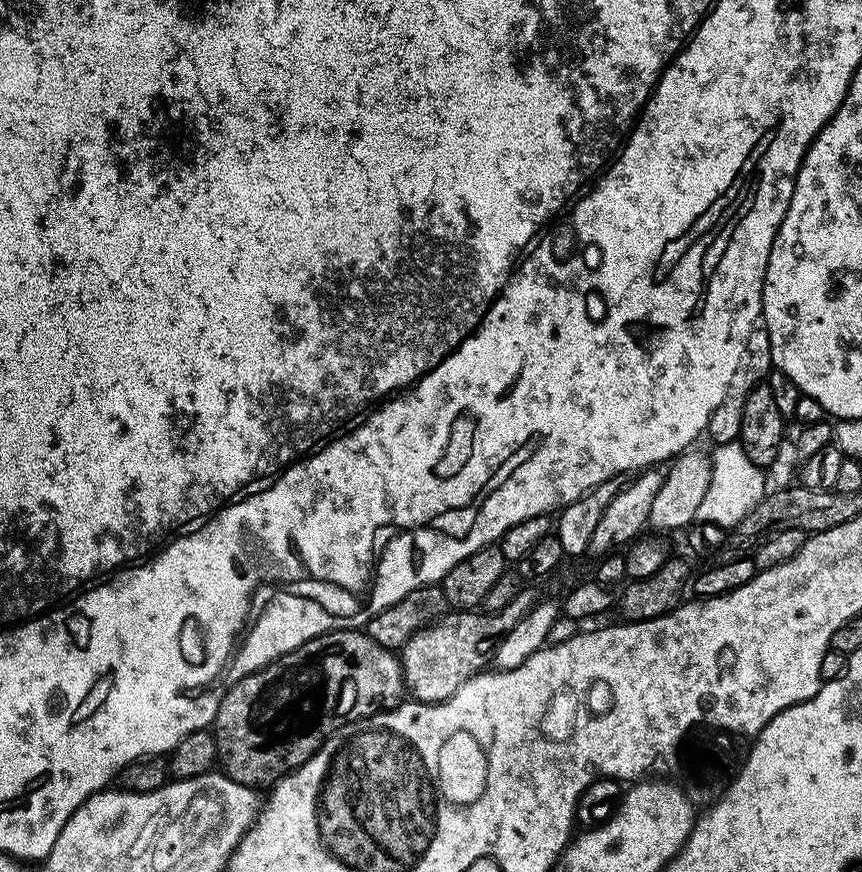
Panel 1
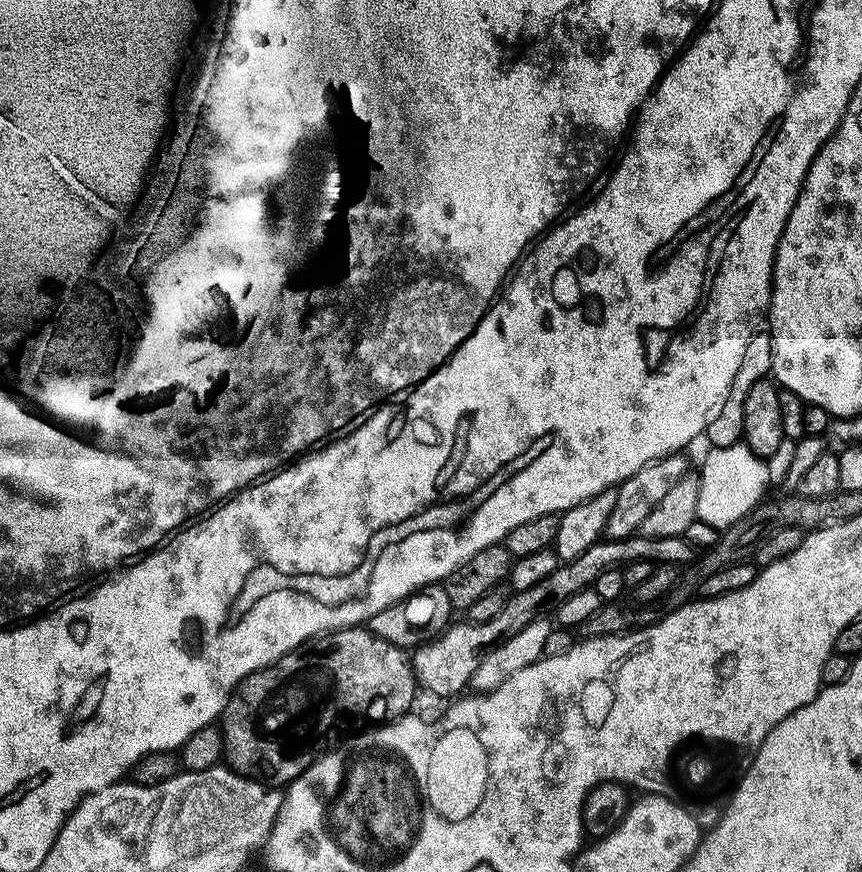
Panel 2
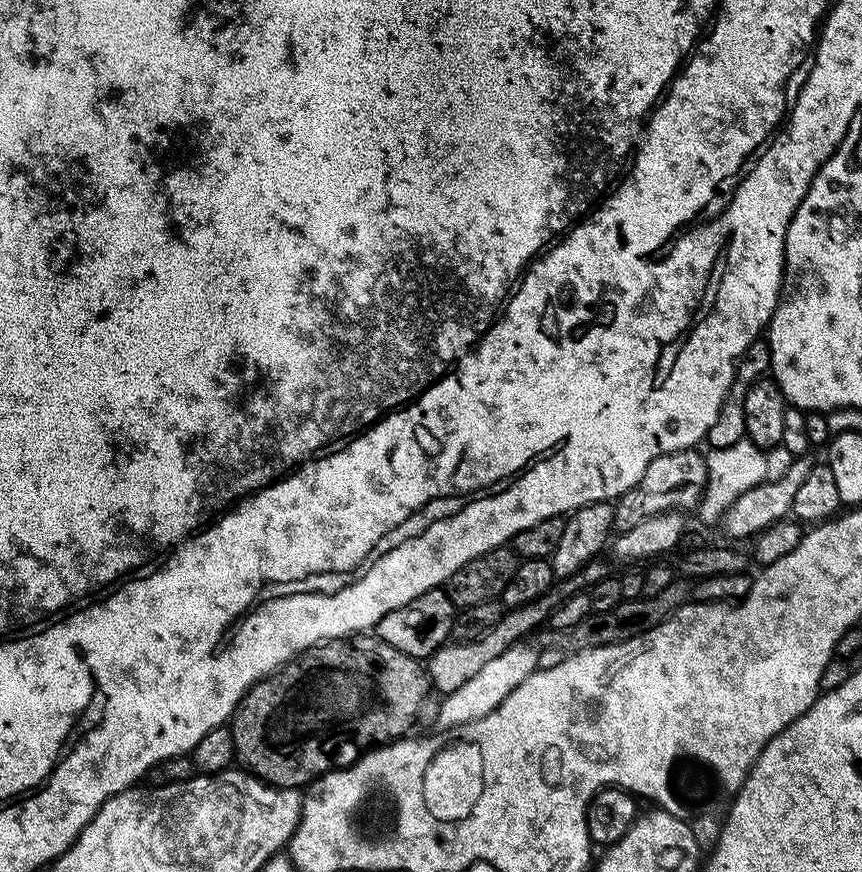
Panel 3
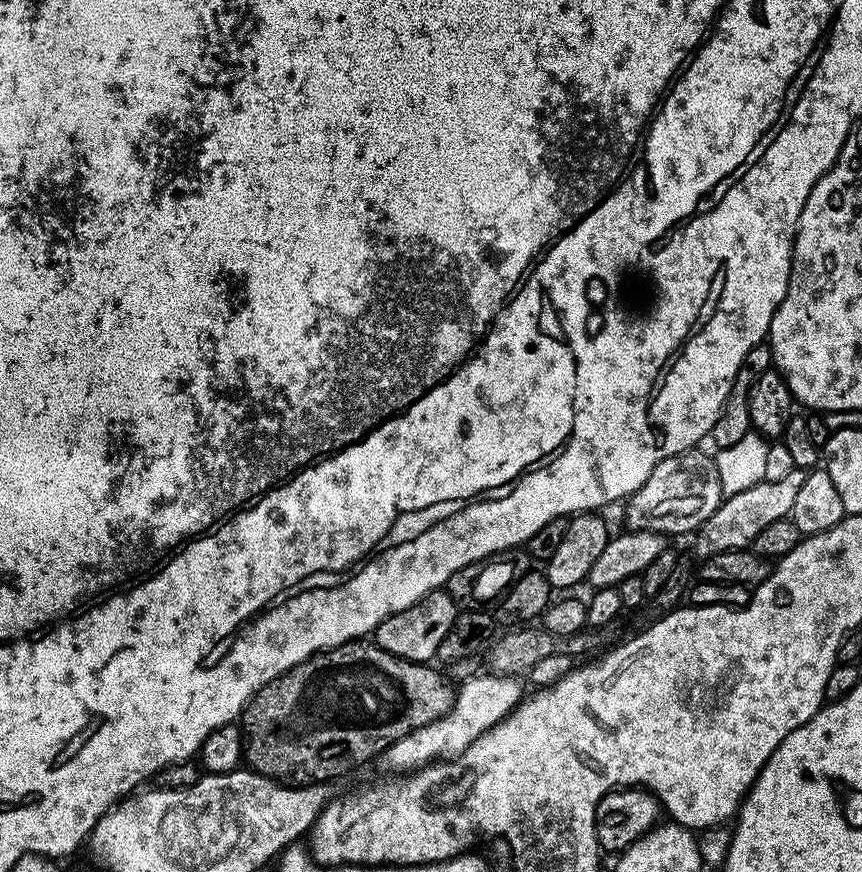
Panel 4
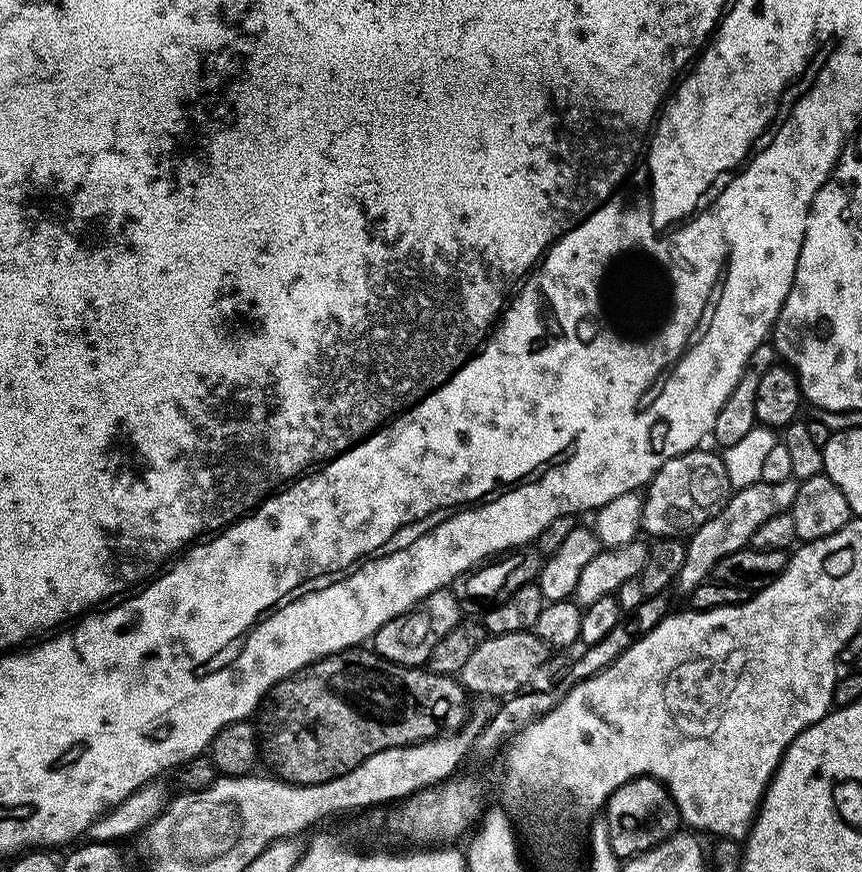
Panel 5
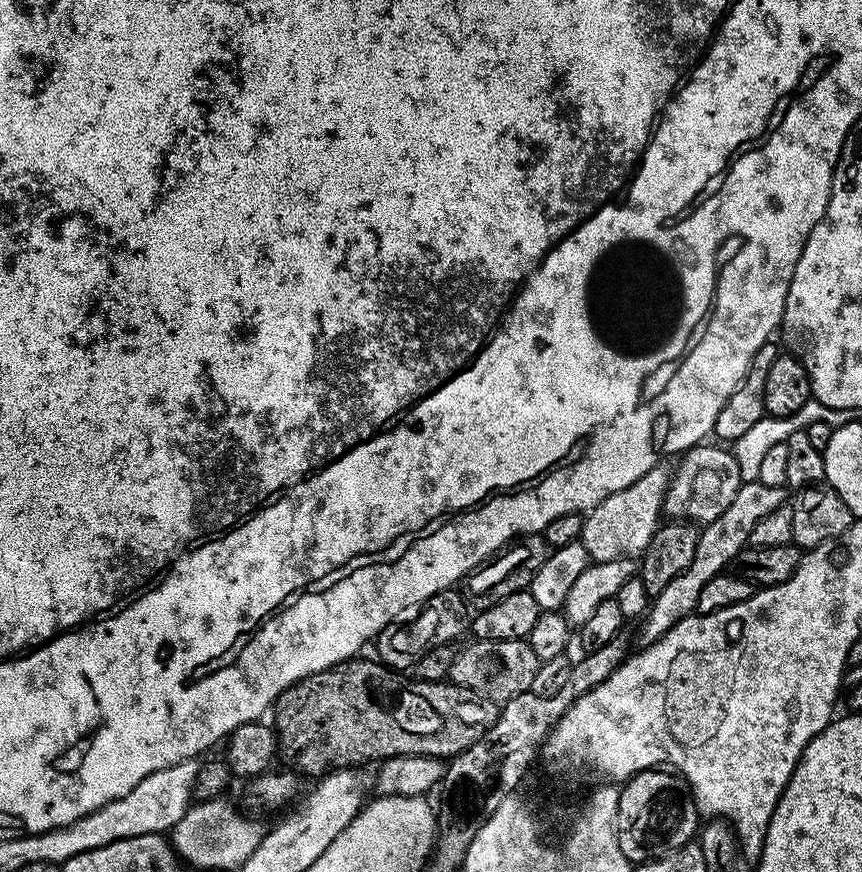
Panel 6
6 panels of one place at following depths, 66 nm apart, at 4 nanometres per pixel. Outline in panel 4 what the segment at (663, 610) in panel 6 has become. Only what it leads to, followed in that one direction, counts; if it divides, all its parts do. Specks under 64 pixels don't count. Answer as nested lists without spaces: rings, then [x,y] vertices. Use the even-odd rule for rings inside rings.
[[[795,468],[779,482],[764,479],[762,483],[756,483],[739,494],[725,497],[718,510],[710,514],[710,518],[706,518],[706,522],[695,533],[697,554],[700,558],[707,558],[722,550],[738,550],[752,545],[754,538],[758,538],[758,533],[765,526],[771,526],[773,522],[787,519],[791,515],[795,497],[806,476],[805,469]]]

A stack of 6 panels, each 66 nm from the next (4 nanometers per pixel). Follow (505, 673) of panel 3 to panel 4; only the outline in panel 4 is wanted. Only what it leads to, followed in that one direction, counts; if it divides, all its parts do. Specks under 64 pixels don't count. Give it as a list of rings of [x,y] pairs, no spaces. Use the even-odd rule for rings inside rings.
[[[469,675],[461,683],[465,684],[455,693],[450,712],[447,712],[442,718],[406,734],[406,738],[391,744],[386,751],[380,753],[379,763],[384,763],[388,768],[420,770],[433,762],[459,757],[483,732],[490,730],[498,721],[504,719],[525,695],[526,689],[516,681],[519,679],[515,675],[476,675]]]

